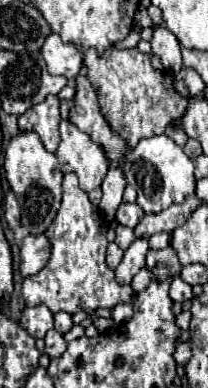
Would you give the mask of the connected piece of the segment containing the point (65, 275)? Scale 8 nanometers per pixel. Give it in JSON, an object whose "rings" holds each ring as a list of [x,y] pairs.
{"rings":[[[73,172],[63,176],[63,200],[45,236],[51,242],[51,256],[41,272],[23,280],[23,298],[27,306],[45,304],[53,314],[61,310],[67,314],[77,314],[81,310],[91,314],[97,308],[113,308],[119,302],[135,300],[137,294],[131,290],[131,286],[117,284],[115,272],[105,264],[105,250],[109,244],[107,222],[79,188]]]}

